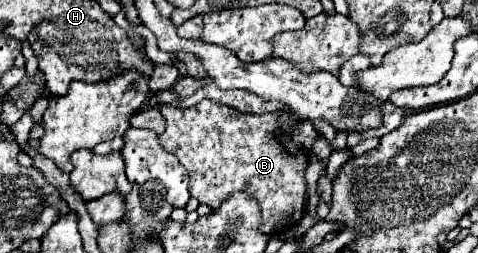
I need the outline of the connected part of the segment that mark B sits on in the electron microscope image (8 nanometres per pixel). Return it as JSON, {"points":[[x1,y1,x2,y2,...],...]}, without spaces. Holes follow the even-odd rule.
{"points":[[203,100,197,106,191,108,179,108,173,104,163,104,161,108,163,118,167,120,165,132,159,136,161,146,171,152,179,164,189,174,189,192,199,200,199,204,205,204,213,210,217,210,235,190,247,192,251,198,259,202,261,208,261,230,267,236,279,236,293,228,293,224,299,224,299,220,305,216,305,168,307,168,307,156,305,152,291,140,291,130,299,122,297,116,291,112,291,108,283,108,279,112,265,112,265,114,241,114,231,106,219,104,215,100],[281,112,289,114,291,126,283,126,279,122]]}

